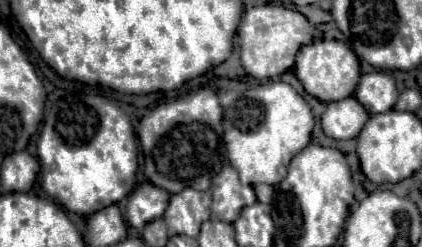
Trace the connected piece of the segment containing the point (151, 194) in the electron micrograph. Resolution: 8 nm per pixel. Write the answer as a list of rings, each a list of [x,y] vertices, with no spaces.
[[[150,182],[138,186],[138,190],[130,194],[126,204],[128,224],[136,230],[142,230],[150,220],[162,218],[168,200],[170,200],[170,194],[162,188],[154,188],[154,184]]]

